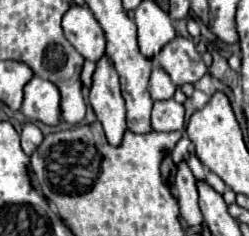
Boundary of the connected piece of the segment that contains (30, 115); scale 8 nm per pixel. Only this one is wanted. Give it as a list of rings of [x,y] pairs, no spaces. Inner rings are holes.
[[[34,77],[24,87],[24,105],[22,113],[26,119],[42,121],[46,125],[58,125],[62,119],[60,111],[60,91],[54,83]]]

